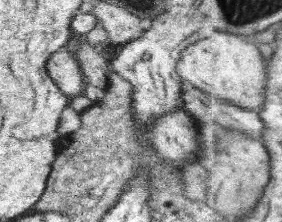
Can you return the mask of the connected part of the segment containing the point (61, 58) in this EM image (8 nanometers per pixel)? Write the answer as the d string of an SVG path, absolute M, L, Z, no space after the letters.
M70 48L53 52L46 59L45 69L46 74L65 96L71 98L82 95L85 79L81 78L78 62Z

